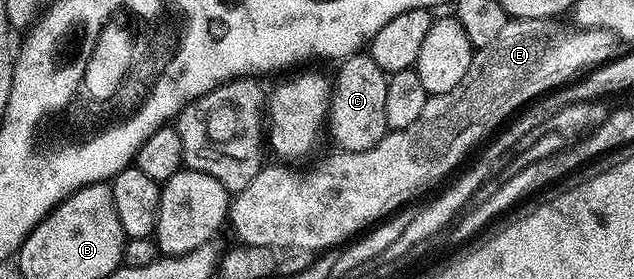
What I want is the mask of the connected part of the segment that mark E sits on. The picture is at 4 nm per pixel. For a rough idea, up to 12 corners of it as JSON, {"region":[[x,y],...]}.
{"region":[[508,19],[453,90],[308,176],[260,168],[229,222],[331,250],[536,98],[616,55],[608,28]]}

